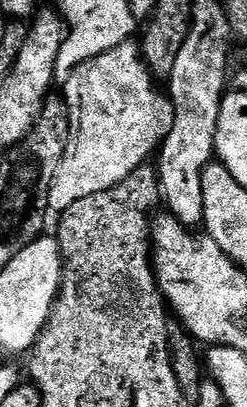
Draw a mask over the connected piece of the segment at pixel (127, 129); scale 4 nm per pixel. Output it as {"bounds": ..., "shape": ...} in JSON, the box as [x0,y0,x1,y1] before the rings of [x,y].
{"bounds":[48,42,172,214],"shape":[[[132,42],[117,44],[113,48],[100,51],[98,54],[87,58],[84,64],[79,64],[71,72],[67,85],[61,93],[66,107],[73,111],[74,123],[66,137],[67,145],[59,163],[57,174],[49,190],[48,209],[52,213],[61,214],[73,202],[81,198],[89,198],[89,194],[97,194],[109,190],[120,184],[133,170],[144,167],[147,160],[156,155],[157,149],[167,136],[171,128],[172,106],[166,91],[155,85],[152,69],[145,63],[144,53],[139,53],[139,48]]]}

